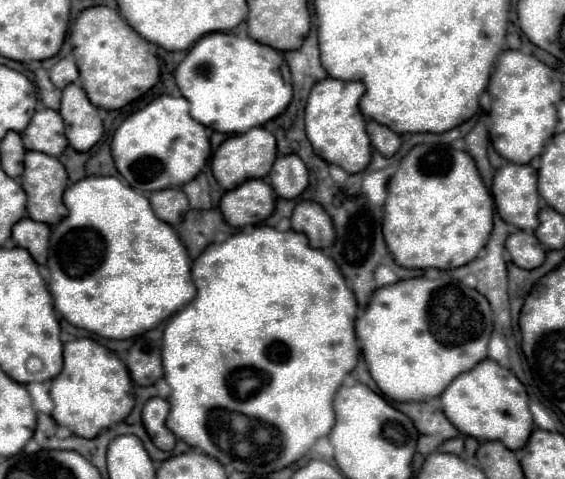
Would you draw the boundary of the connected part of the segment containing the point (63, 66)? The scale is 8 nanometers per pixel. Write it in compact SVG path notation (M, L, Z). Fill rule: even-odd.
M63 58L59 60L51 70L49 70L49 78L57 88L65 88L67 84L73 84L79 80L79 70L75 60L71 58Z

